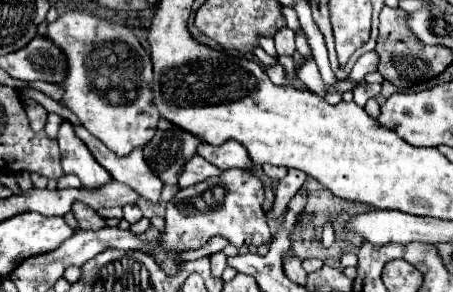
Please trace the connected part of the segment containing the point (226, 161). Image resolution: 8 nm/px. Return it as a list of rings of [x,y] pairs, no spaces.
[[[203,142],[199,144],[199,156],[203,156],[207,162],[217,166],[219,170],[229,170],[229,168],[253,170],[255,168],[247,150],[239,142],[225,142],[223,146],[207,146],[207,142]]]

